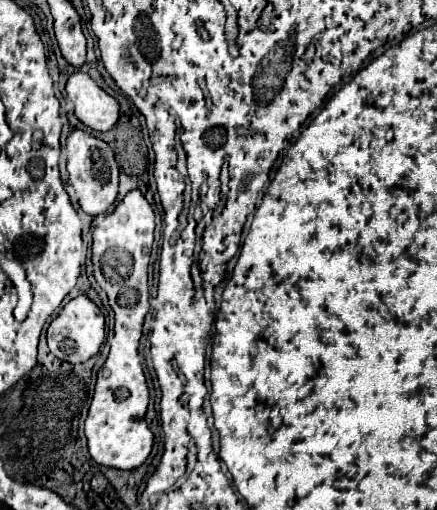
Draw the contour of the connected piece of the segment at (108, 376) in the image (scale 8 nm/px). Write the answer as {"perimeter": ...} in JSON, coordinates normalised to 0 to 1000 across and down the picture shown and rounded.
{"perimeter":[[[307,371],[297,375],[284,394],[261,410],[261,418],[238,422],[215,457],[211,457],[211,516],[215,516],[215,543],[224,559],[247,575],[252,602],[261,606],[265,618],[265,637],[261,637],[261,665],[252,676],[252,696],[238,712],[238,720],[224,727],[224,747],[220,747],[220,767],[206,790],[206,806],[197,818],[197,857],[201,857],[201,880],[211,900],[224,912],[261,916],[275,924],[307,924],[311,916],[330,912],[339,892],[348,888],[352,876],[352,849],[343,845],[339,829],[330,825],[334,798],[339,798],[339,755],[334,739],[325,727],[320,696],[316,696],[316,676],[325,661],[325,637],[330,622],[339,614],[339,516],[343,516],[343,492],[348,492],[348,473],[352,473],[352,414],[343,398],[330,390],[330,382]]]}

